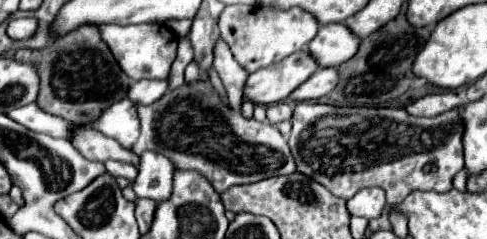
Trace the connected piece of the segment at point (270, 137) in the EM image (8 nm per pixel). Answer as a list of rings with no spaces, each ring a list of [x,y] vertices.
[[[209,79],[183,83],[181,87],[167,91],[155,103],[135,107],[141,119],[141,135],[131,151],[135,155],[141,155],[143,151],[163,153],[179,171],[199,171],[217,193],[223,193],[233,185],[255,183],[295,171],[285,137],[281,137],[273,125],[245,119],[239,111],[231,109],[213,89]]]

